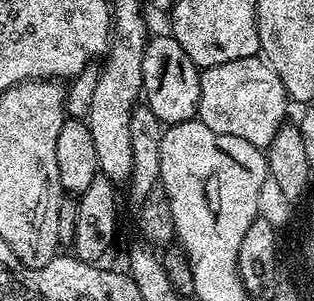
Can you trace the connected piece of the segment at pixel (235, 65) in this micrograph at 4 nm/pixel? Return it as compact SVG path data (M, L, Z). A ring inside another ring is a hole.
M262 57L233 60L229 64L208 66L199 75L198 121L213 132L249 140L249 144L265 148L277 136L279 127L288 121L289 99L281 84L281 76L273 72Z

